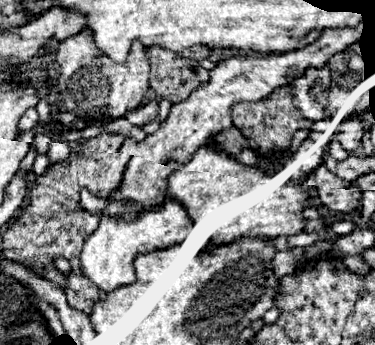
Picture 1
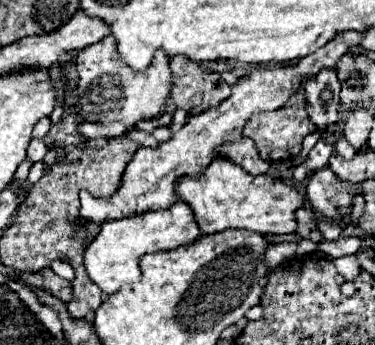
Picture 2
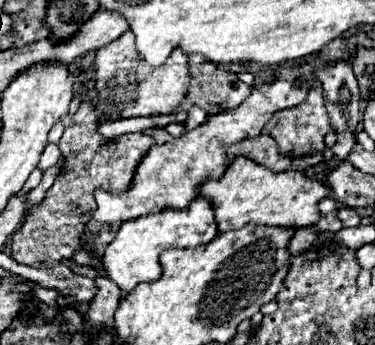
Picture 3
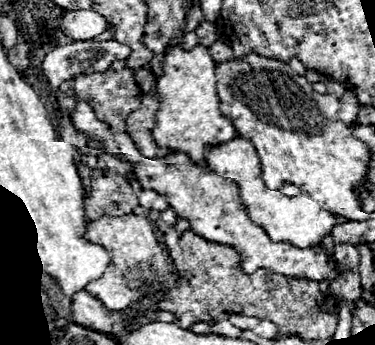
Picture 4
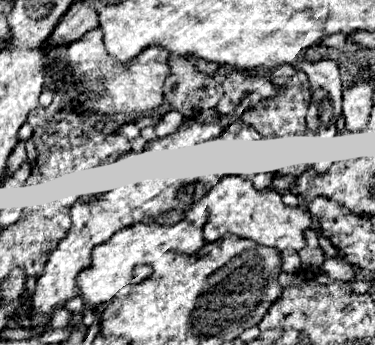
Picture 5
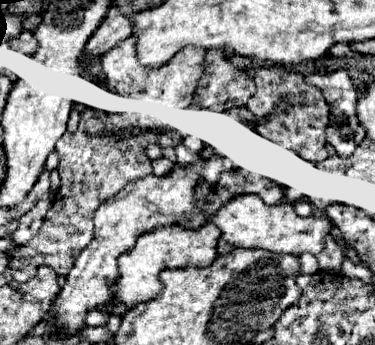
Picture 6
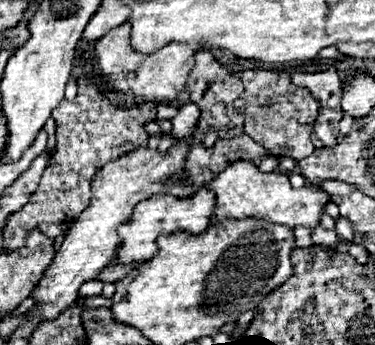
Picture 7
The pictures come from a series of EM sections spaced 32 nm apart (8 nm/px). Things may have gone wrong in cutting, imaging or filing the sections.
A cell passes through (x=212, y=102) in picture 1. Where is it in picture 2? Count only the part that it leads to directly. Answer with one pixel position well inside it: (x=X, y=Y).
(x=147, y=185)

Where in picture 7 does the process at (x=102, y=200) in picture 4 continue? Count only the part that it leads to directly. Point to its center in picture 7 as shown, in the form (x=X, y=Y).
(x=209, y=85)

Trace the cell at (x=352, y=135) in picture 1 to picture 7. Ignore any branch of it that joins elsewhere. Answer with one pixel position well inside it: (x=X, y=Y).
(x=361, y=93)

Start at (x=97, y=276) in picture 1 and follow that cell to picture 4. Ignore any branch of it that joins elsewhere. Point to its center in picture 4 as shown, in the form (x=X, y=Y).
(x=301, y=219)

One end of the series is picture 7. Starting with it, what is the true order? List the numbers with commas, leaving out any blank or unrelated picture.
7, 6, 5, 4, 3, 2, 1

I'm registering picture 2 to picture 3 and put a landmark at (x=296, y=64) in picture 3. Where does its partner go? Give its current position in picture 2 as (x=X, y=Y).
(x=282, y=69)

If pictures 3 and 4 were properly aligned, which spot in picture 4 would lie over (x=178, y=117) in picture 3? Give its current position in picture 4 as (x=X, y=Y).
(x=157, y=216)

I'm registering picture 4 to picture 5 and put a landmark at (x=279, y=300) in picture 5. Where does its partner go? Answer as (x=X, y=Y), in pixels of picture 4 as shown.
(x=258, y=48)

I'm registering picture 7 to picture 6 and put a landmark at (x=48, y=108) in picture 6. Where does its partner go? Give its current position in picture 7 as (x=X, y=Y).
(x=44, y=77)

